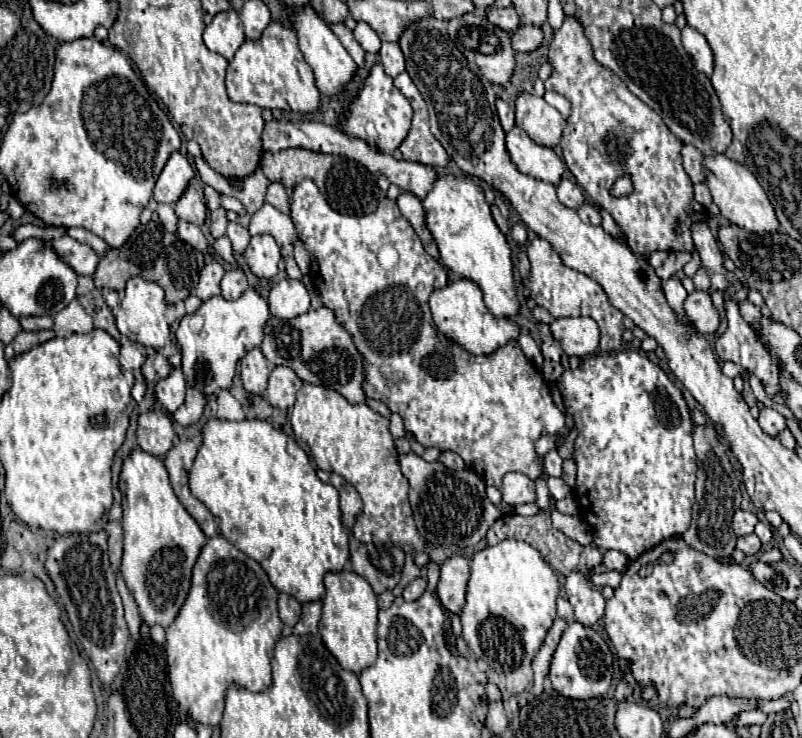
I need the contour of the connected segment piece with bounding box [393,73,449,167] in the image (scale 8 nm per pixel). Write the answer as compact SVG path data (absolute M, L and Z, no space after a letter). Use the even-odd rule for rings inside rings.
M401 73L393 79L393 85L407 97L407 101L413 107L413 125L407 133L407 137L401 143L401 153L403 159L407 161L417 161L423 165L433 165L433 167L445 167L449 163L449 155L445 153L443 145L433 137L429 131L429 121L427 121L427 105L411 81L407 73Z

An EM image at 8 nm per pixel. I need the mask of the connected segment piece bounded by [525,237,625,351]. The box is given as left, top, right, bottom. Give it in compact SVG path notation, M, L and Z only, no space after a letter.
M537 237L527 241L527 257L531 261L531 275L525 281L525 285L531 291L531 297L537 301L537 305L543 305L555 319L557 317L577 317L577 315L585 315L585 317L593 317L601 329L601 351L617 351L623 347L623 313L619 309L615 309L603 287L593 281L591 277L573 271L571 267L567 267L561 257L555 253L555 249L551 247L549 241Z

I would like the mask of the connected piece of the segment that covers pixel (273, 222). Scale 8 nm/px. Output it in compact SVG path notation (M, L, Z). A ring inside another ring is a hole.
M265 203L253 217L251 217L251 223L249 223L249 233L251 235L273 235L275 241L281 245L281 253L283 253L283 259L287 263L287 275L291 279L297 279L302 281L302 273L293 259L293 239L297 239L295 235L295 227L293 227L293 221L283 215L281 211L277 211L273 205Z

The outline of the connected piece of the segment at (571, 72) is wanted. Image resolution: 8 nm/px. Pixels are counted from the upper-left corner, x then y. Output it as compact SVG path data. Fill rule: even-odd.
M567 15L561 29L555 33L555 39L549 47L549 63L553 65L553 75L545 81L547 91L561 93L571 101L571 115L567 117L567 125L561 137L562 158L566 167L573 173L577 183L591 195L591 199L605 207L619 229L623 231L623 241L633 249L633 253L647 257L651 251L689 251L693 249L691 227L689 225L689 209L701 213L707 219L707 211L693 199L693 181L685 173L681 165L681 141L667 129L661 117L647 107L637 95L633 95L627 85L611 71L605 69L595 57L589 39L585 37L585 29L577 17ZM621 175L631 175L635 191L627 197L613 197L609 193L611 185ZM675 221L681 221L681 233L675 233Z

